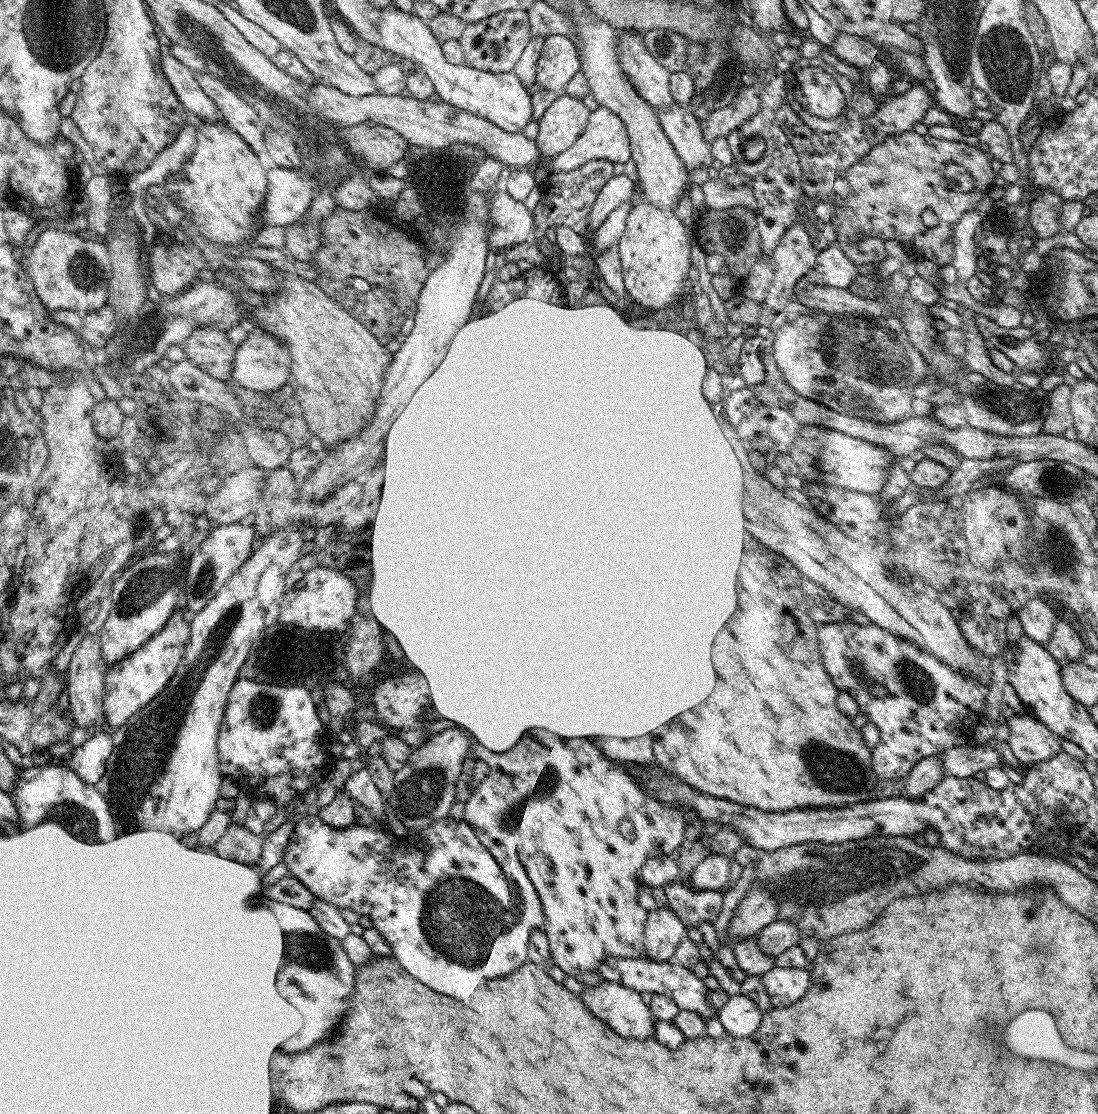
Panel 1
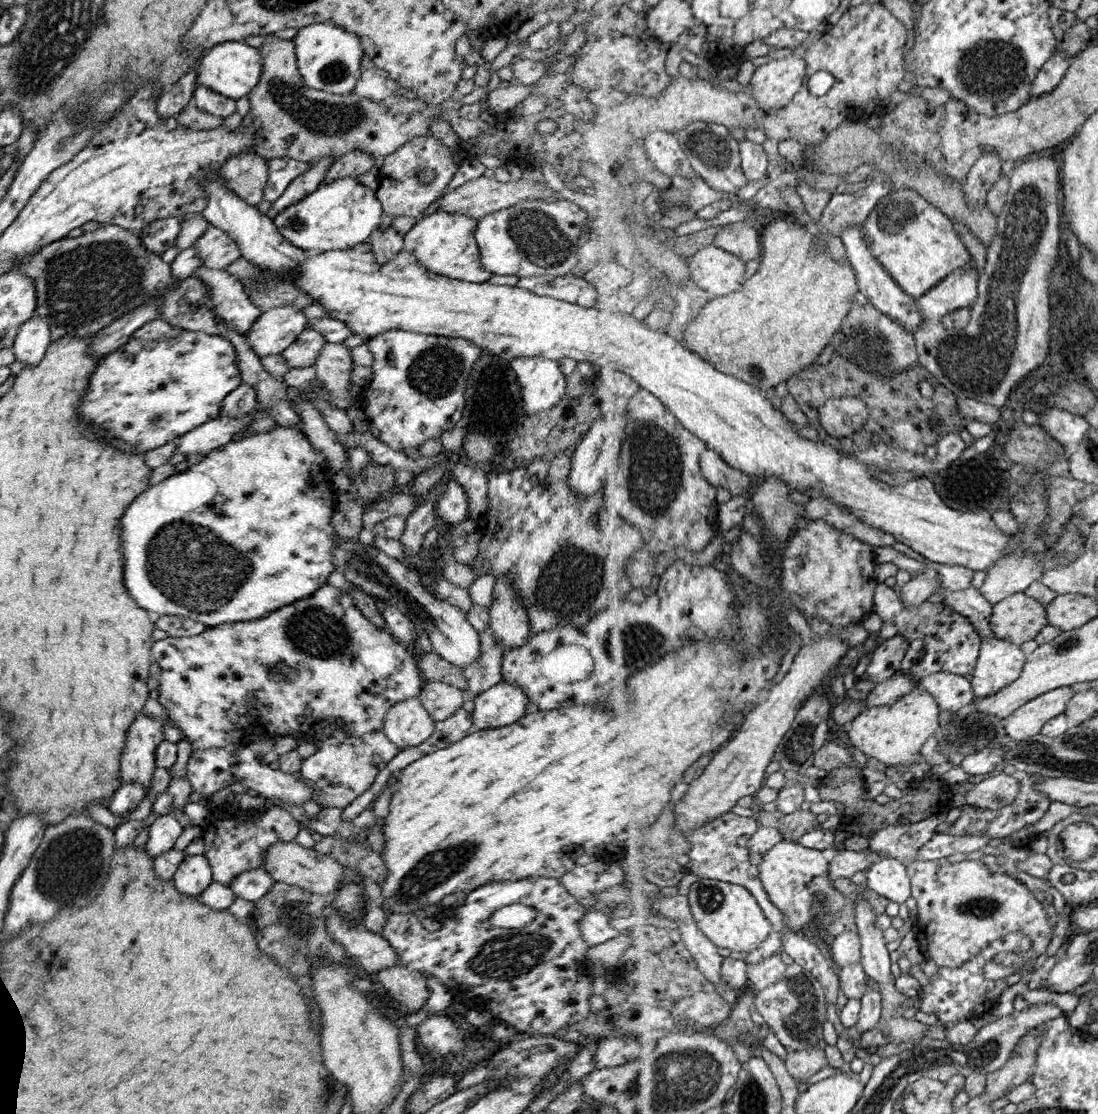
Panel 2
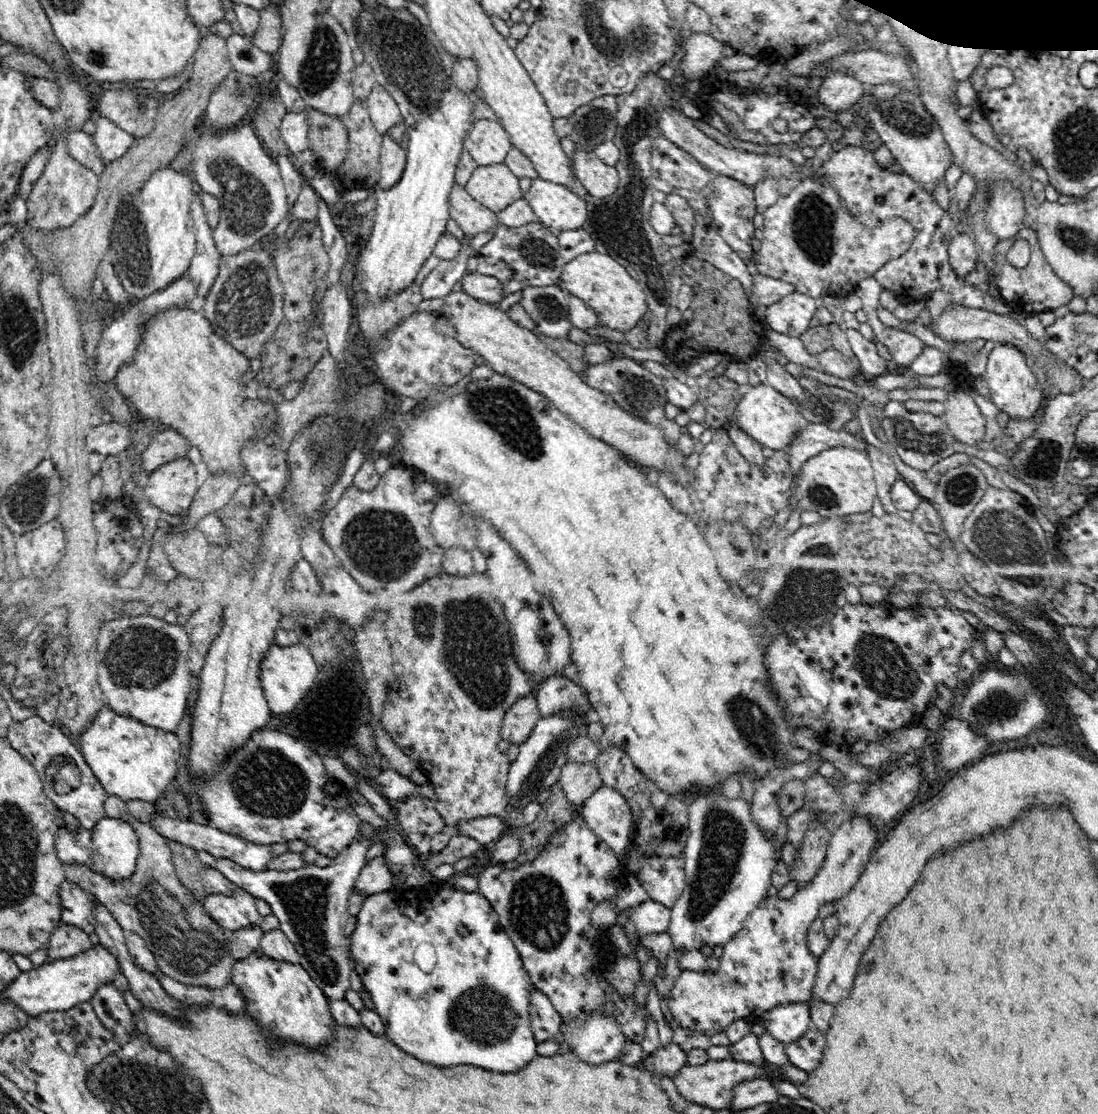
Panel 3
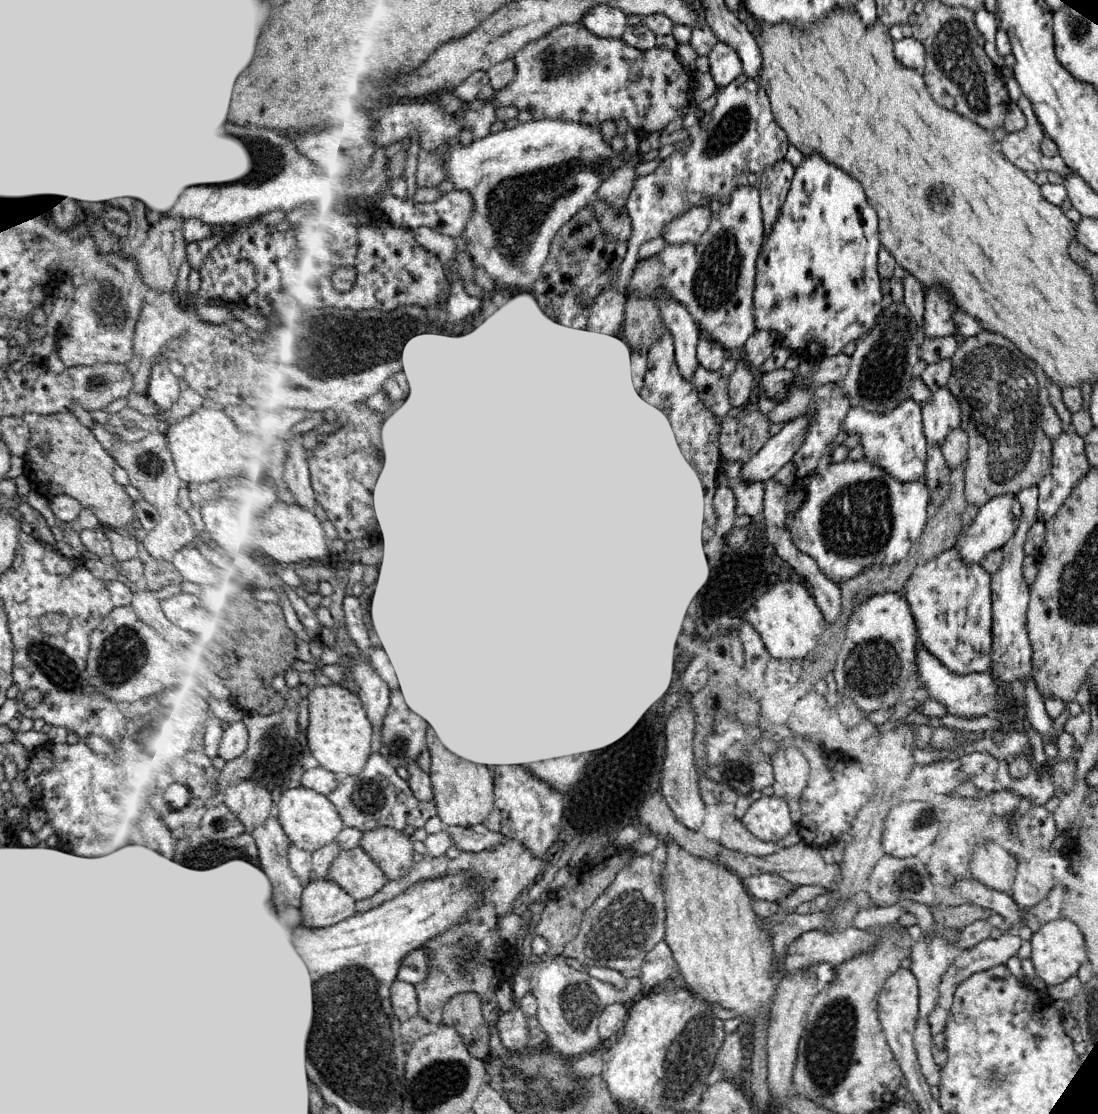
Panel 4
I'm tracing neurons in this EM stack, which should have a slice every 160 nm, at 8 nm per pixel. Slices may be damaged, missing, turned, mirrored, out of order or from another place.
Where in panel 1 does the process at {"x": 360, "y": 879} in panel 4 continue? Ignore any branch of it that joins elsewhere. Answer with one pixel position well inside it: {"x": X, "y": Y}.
{"x": 562, "y": 123}

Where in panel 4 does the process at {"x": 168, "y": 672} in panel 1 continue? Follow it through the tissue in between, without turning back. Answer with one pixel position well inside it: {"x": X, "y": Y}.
{"x": 952, "y": 604}

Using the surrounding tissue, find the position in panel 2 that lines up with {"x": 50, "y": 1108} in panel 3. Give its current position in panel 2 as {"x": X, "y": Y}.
{"x": 92, "y": 158}

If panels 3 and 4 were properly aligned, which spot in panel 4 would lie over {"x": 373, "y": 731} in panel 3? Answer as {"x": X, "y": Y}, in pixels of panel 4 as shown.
{"x": 729, "y": 533}

